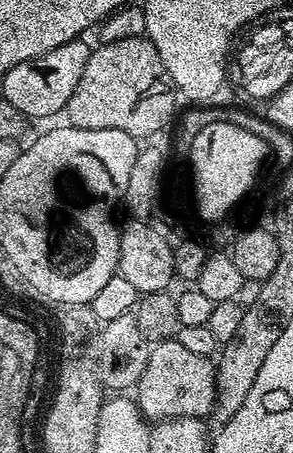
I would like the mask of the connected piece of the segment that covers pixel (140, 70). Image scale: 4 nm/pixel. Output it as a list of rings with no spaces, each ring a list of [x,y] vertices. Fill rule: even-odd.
[[[139,35],[125,37],[119,41],[106,41],[99,49],[95,48],[91,52],[84,67],[84,75],[80,75],[80,83],[72,99],[68,99],[64,117],[70,120],[67,122],[75,129],[111,129],[124,131],[135,139],[143,139],[142,137],[154,139],[170,120],[171,122],[175,120],[179,112],[178,101],[180,102],[180,94],[174,88],[172,79],[164,67],[164,59],[160,59],[160,51],[156,51],[149,37]]]

